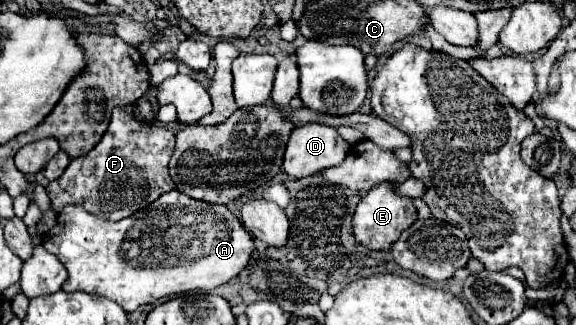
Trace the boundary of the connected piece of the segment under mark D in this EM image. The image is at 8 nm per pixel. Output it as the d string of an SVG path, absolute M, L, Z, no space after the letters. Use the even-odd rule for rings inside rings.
M304 124L296 126L290 134L290 142L286 144L286 154L284 154L284 172L292 178L304 178L310 174L318 174L326 168L342 164L350 150L350 144L344 142L344 138L330 126L326 124Z

